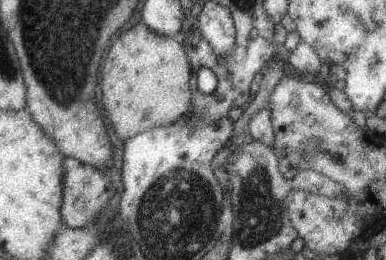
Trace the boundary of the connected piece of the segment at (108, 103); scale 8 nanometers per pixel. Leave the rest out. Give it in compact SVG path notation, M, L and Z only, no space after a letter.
M143 23L135 24L131 30L121 32L107 50L107 60L101 66L101 92L107 118L113 124L113 132L122 140L155 126L173 123L177 118L191 112L192 97L189 82L193 71L179 39L156 34Z

